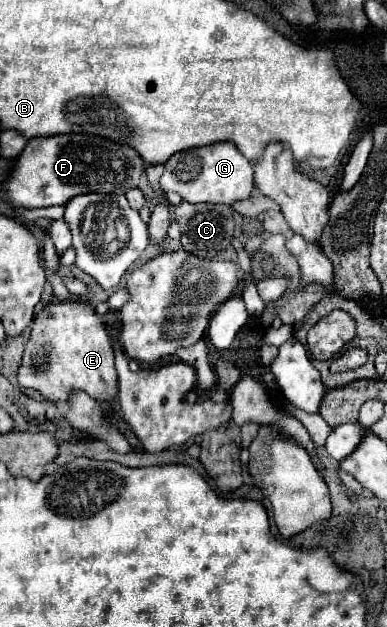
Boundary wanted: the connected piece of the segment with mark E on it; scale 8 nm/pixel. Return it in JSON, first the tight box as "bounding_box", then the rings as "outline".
{"bounding_box":[17,297,117,403],"outline":[[[77,297],[53,299],[43,305],[33,319],[17,381],[21,387],[41,391],[43,397],[53,403],[67,401],[71,389],[81,389],[97,401],[113,403],[117,395],[117,371],[113,359],[111,337],[101,317],[93,311],[93,305]]]}

